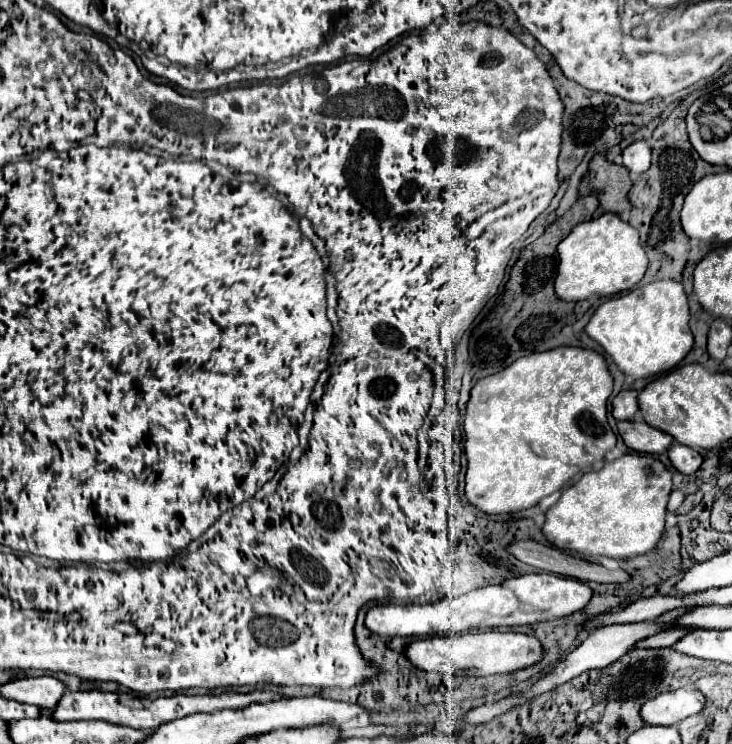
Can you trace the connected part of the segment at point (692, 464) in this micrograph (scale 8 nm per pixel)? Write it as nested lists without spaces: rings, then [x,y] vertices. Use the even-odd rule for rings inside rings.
[[[681,444],[669,448],[669,460],[681,474],[695,474],[703,464],[703,456],[697,450]]]

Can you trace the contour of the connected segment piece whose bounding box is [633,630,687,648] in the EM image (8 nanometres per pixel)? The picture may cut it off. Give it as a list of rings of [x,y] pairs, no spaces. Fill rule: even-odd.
[[[665,630],[651,638],[639,640],[633,648],[667,648],[667,646],[673,646],[683,634],[687,634],[687,630]]]

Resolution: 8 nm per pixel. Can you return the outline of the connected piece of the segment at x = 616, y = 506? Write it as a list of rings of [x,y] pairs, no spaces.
[[[625,454],[613,462],[607,462],[601,470],[591,470],[583,474],[579,482],[567,488],[557,504],[547,510],[543,534],[559,548],[583,554],[603,554],[615,560],[627,560],[631,556],[647,554],[657,546],[663,534],[671,490],[671,472],[659,460],[647,454]]]

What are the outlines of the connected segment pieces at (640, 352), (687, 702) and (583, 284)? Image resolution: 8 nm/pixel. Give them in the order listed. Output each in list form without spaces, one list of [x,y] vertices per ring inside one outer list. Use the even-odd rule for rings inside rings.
[[[657,280],[603,302],[591,316],[585,332],[605,348],[623,374],[647,378],[675,368],[689,354],[693,346],[689,318],[689,302],[683,286],[675,280]]]
[[[679,688],[659,694],[641,706],[641,718],[649,726],[675,726],[681,720],[701,712],[705,696],[693,688]]]
[[[603,214],[575,226],[569,236],[559,242],[557,254],[559,266],[555,292],[557,298],[571,302],[615,296],[619,292],[631,290],[647,270],[647,256],[639,244],[637,230],[615,214]]]

